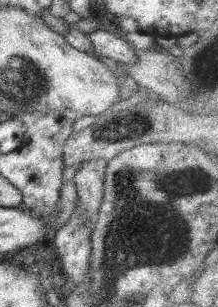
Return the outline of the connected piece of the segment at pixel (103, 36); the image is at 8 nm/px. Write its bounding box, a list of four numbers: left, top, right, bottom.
[87,30,137,64]

